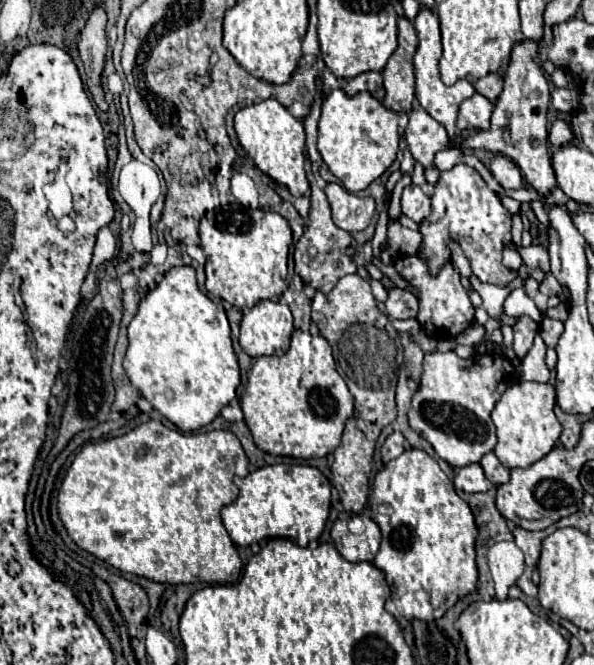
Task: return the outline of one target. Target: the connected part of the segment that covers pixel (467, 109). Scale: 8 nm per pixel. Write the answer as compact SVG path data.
M475 93L471 99L465 99L459 107L457 117L457 129L461 130L487 130L490 127L490 119L493 103L479 93Z

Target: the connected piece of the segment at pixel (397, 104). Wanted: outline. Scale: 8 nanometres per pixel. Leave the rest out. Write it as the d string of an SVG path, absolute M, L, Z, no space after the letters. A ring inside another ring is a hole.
M407 17L397 19L397 41L399 47L389 57L383 79L385 79L385 99L383 105L391 111L409 111L415 101L415 77L413 77L413 53L417 49L417 31Z

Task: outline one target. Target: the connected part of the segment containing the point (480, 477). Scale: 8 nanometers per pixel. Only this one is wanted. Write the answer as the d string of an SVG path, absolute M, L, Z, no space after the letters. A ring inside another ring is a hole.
M471 463L457 469L453 483L457 491L465 491L465 493L479 493L479 491L489 491L495 487L491 481L487 481L479 463Z

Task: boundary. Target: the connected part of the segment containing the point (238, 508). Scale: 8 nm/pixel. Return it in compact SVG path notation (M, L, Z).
M267 465L267 467L255 469L243 479L235 477L235 485L239 487L237 501L223 507L221 511L223 525L235 545L251 545L269 537L283 537L293 541L299 547L307 547L311 541L319 539L319 535L323 533L327 517L329 517L329 509L331 509L331 483L319 469L309 465Z

